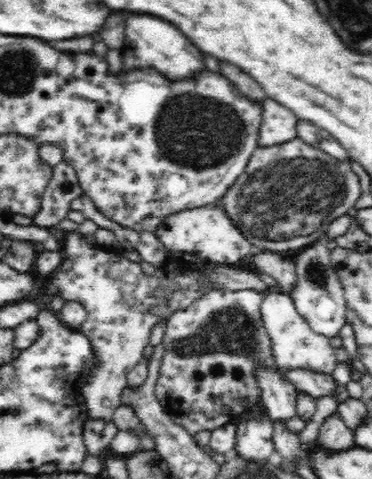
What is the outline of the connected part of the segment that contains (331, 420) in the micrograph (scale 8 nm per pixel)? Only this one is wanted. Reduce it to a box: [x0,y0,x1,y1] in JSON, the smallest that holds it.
[318,411,356,451]

